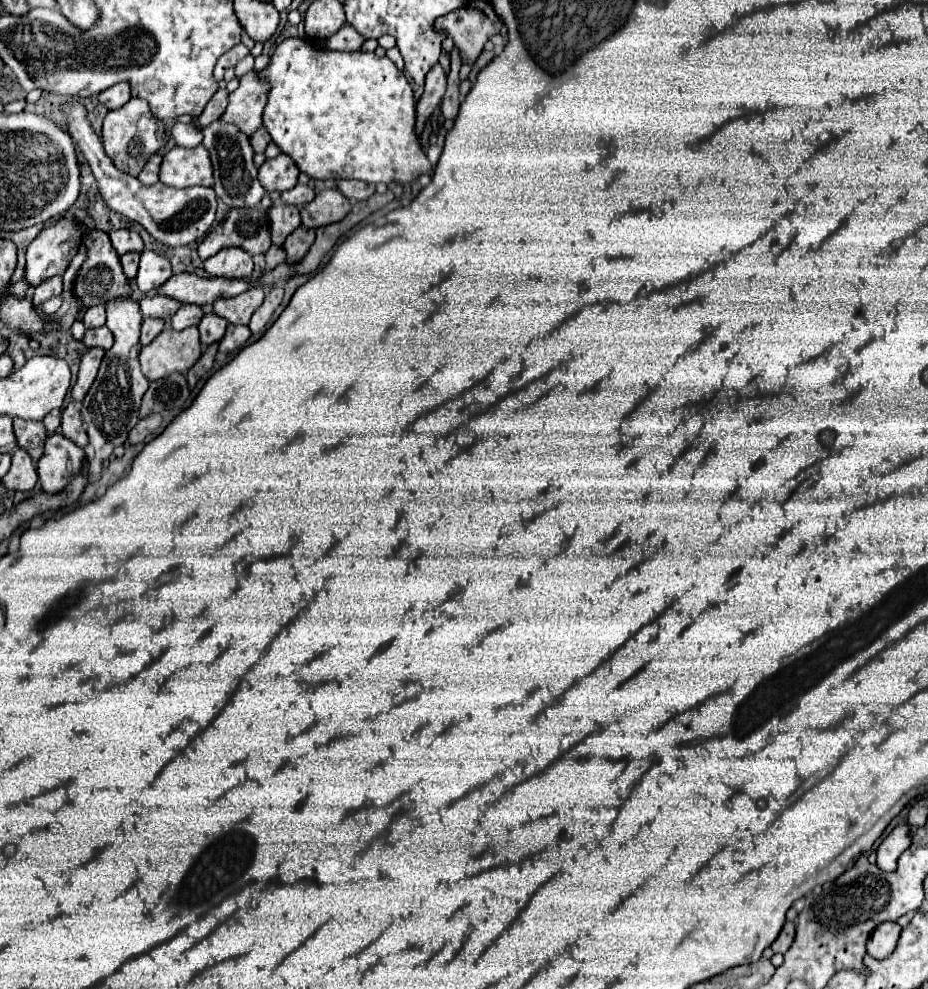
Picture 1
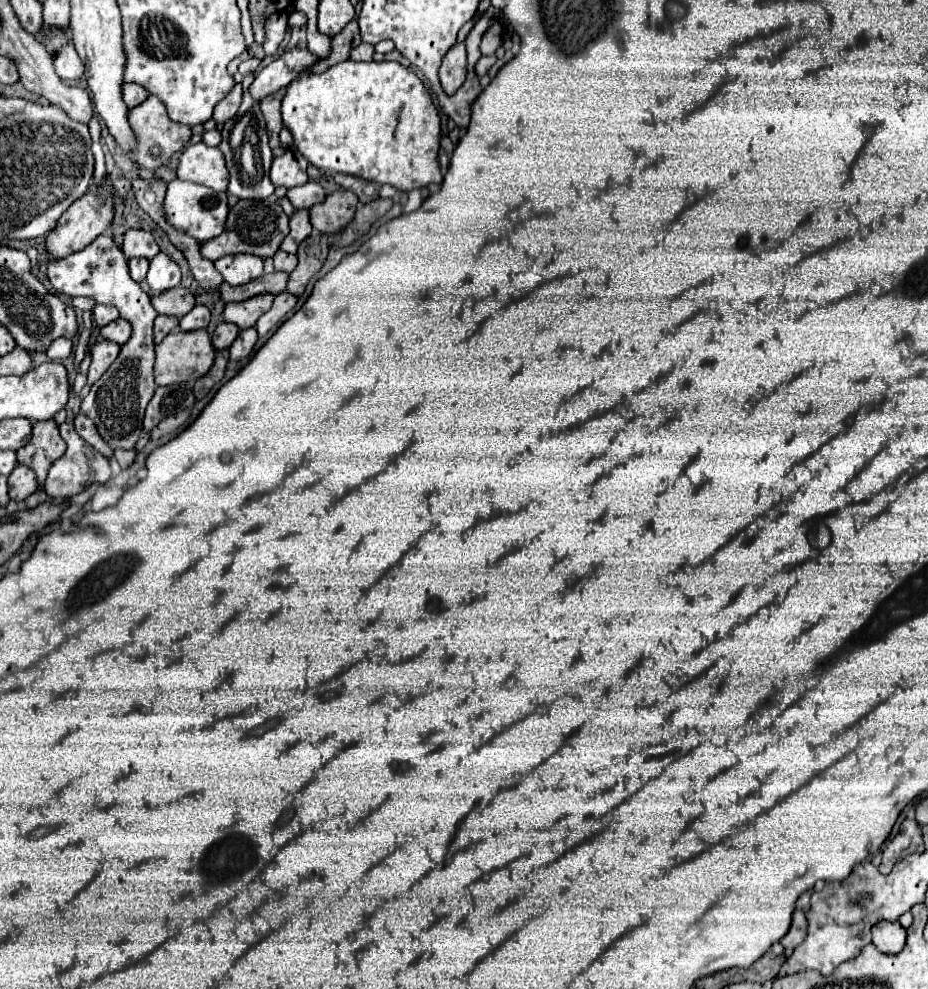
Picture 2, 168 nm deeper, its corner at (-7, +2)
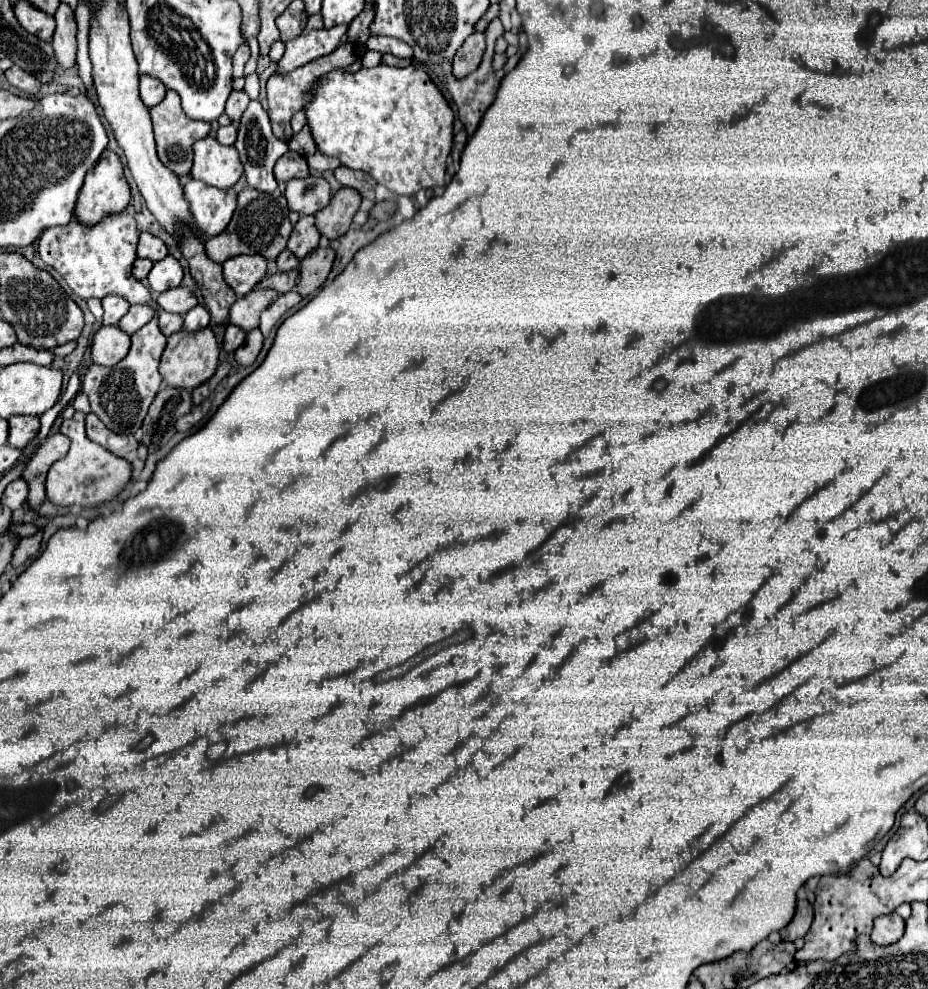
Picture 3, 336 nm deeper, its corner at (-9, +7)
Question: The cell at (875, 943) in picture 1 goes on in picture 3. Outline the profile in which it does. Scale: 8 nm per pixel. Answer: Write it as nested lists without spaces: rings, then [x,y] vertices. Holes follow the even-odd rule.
[[[890,913],[874,921],[870,937],[876,945],[894,945],[900,941],[902,935],[904,935],[904,919],[898,913]]]

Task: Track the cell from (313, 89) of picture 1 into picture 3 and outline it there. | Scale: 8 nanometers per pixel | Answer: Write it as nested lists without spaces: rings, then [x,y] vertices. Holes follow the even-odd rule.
[[[378,65],[374,69],[362,67],[356,73],[348,73],[346,69],[334,69],[322,75],[318,81],[314,81],[308,93],[310,101],[306,101],[302,111],[306,113],[310,133],[320,153],[336,157],[342,165],[350,169],[366,171],[380,185],[388,187],[388,191],[396,195],[412,197],[418,189],[444,185],[446,159],[450,155],[454,135],[452,133],[454,113],[424,69],[418,69],[414,65],[410,67]]]

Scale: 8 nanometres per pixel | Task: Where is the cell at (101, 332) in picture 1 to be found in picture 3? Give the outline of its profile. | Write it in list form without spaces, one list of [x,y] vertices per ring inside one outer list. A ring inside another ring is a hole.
[[[132,305],[132,307],[128,309],[128,313],[124,315],[124,319],[120,319],[118,327],[120,327],[124,333],[134,335],[142,325],[146,325],[146,323],[152,319],[152,315],[154,315],[152,307],[148,307],[148,305]]]

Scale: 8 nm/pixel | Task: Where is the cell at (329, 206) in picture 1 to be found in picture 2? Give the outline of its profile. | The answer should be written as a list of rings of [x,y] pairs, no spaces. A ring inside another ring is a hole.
[[[350,190],[332,192],[322,204],[310,208],[310,222],[322,234],[338,234],[354,218],[358,198]]]

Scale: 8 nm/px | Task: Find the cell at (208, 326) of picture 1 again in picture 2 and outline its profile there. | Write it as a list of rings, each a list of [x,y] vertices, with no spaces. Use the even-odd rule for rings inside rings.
[[[228,322],[218,324],[218,326],[216,326],[216,332],[214,332],[214,336],[212,336],[214,348],[216,348],[216,350],[230,348],[232,342],[236,340],[238,332],[240,332],[240,330],[238,330],[238,326],[234,326],[234,324],[228,324]]]

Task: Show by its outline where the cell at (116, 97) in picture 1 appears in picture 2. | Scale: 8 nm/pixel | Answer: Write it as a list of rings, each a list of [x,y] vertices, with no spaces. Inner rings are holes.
[[[124,84],[124,92],[122,92],[122,94],[124,94],[124,102],[126,102],[130,108],[142,104],[142,102],[150,96],[150,92],[148,92],[146,88],[138,86],[138,84]]]

